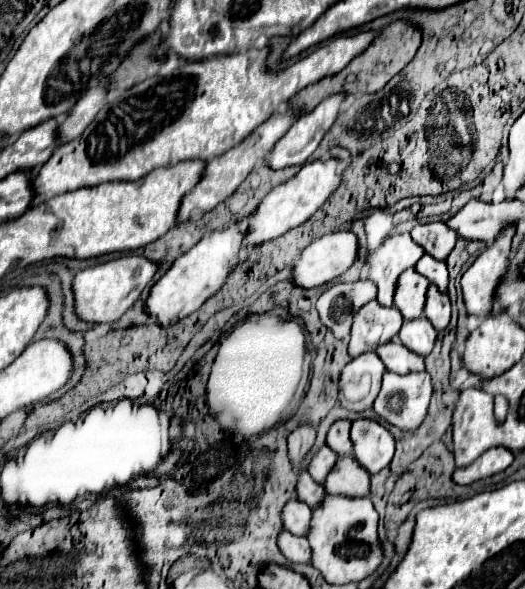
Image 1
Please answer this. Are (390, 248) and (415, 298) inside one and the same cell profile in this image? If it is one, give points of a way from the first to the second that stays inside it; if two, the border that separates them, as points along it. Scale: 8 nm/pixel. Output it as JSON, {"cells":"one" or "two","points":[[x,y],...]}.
{"cells":"two","points":[[394,308],[395,291],[398,289],[399,277],[402,276],[404,272],[407,272],[407,269],[415,268]]}

